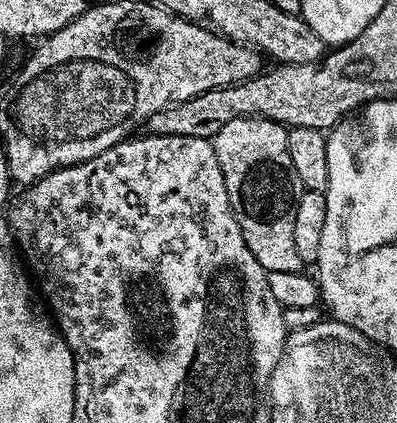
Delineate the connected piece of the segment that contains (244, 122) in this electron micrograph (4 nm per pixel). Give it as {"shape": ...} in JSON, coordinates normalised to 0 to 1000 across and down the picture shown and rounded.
{"shape":[[[607,274],[584,288],[574,288],[574,298],[564,298],[564,307],[554,307],[554,317],[544,317],[534,326],[539,343],[539,362],[544,364],[544,383],[554,383],[554,402],[564,411],[564,440],[574,440],[574,478],[589,499],[594,525],[605,534],[605,544],[615,553],[615,572],[625,572],[625,591],[635,591],[635,600],[645,608],[645,619],[655,619],[655,629],[665,629],[673,643],[756,643],[763,641],[766,626],[756,600],[746,591],[746,487],[756,478],[763,459],[761,433],[756,421],[746,421],[746,400],[736,392],[736,371],[725,366],[725,305],[718,293],[698,293],[693,284],[668,284],[662,274]]]}

